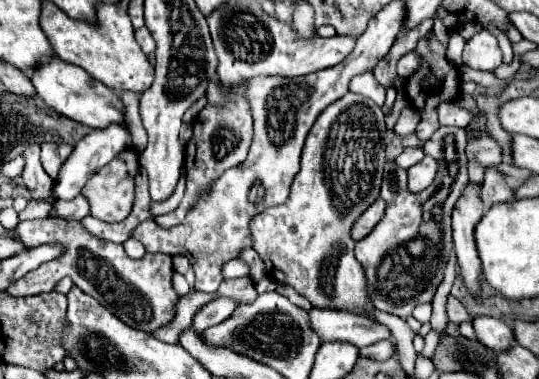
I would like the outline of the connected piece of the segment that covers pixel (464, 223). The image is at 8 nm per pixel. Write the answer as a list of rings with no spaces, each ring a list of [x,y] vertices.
[[[467,183],[463,195],[457,199],[453,207],[453,243],[461,267],[461,277],[473,295],[479,293],[481,275],[473,229],[483,217],[483,213],[485,207],[481,201],[481,183]]]

